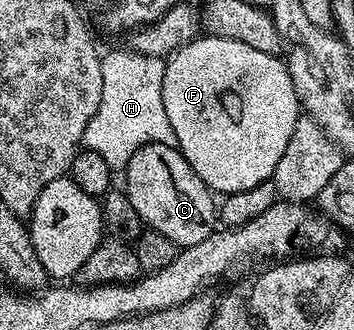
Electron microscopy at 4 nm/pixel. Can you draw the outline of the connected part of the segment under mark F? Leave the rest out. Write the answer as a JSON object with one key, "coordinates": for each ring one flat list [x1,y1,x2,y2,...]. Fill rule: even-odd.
{"coordinates":[[208,35,194,37,165,61,163,107,167,107,167,119,175,131,176,148,191,163,195,175,217,195,247,191,270,180,299,116,289,66,280,56,255,51,255,47,235,39]]}

